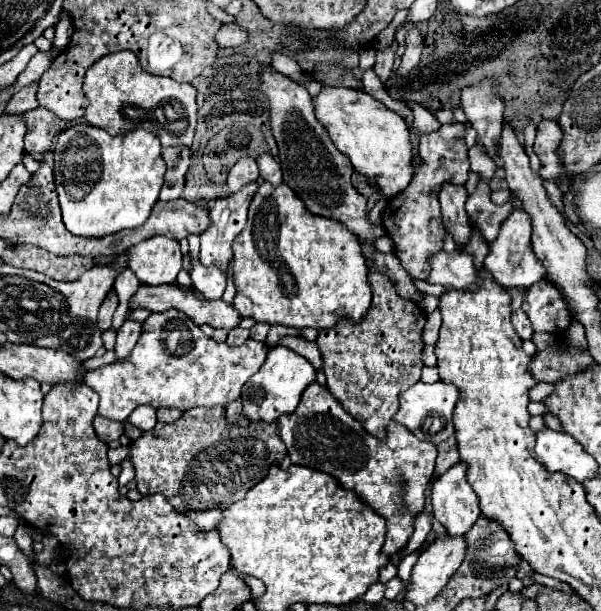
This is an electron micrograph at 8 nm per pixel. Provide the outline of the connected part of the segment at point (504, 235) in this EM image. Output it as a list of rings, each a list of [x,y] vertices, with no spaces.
[[[511,212],[503,222],[495,242],[489,242],[489,256],[485,258],[485,270],[493,274],[495,282],[505,288],[529,288],[545,278],[543,264],[535,258],[531,248],[531,216],[527,212]]]

